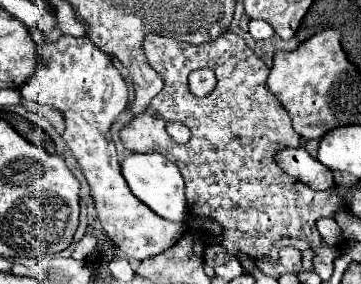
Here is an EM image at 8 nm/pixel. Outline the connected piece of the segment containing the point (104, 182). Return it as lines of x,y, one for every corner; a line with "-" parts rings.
64,35
54,43
40,43
36,57
38,57
36,71
20,87
20,93
28,101
36,101
36,103
42,103
42,105
56,107
64,115
66,131
64,131
62,137
68,143
68,147
72,149
74,157
78,159
78,163
80,163
90,187
92,187
92,197
96,201
98,217
100,217
100,223
106,229
108,237
118,245
122,255
138,259
138,261
144,261
152,255
162,253
166,245
168,247
174,245
180,239
180,235
184,233
182,223
166,221
166,219
158,217
154,211
150,211
142,201
138,201
132,195
132,191
128,189
128,183
124,181
124,177
120,173
120,165
118,165
118,157
116,157
116,145
110,137
110,127
112,127
114,119
128,105
128,87
126,87
120,71
112,65
112,59
106,53
102,53
88,37
70,37
70,35

